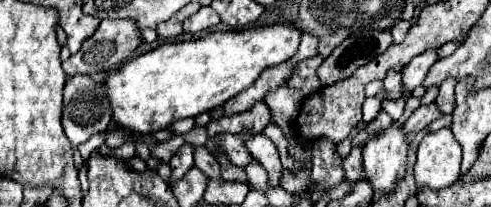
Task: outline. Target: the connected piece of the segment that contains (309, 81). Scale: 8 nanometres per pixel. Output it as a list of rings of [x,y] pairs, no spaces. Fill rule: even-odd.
[[[315,54],[313,58],[305,58],[299,64],[293,66],[293,76],[287,80],[287,86],[293,86],[297,90],[301,90],[305,96],[313,94],[313,90],[319,90],[321,84],[317,80],[317,66],[323,62],[321,54]]]

